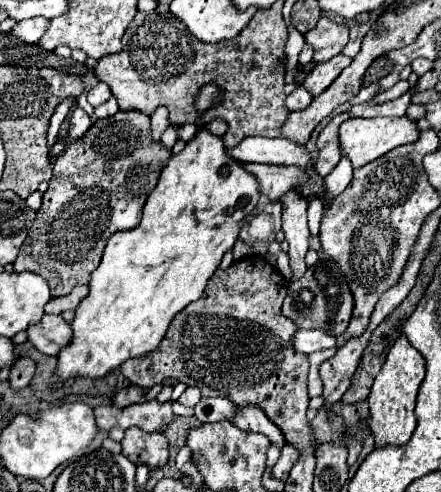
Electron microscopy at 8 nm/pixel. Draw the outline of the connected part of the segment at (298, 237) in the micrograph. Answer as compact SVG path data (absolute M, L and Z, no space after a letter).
M296 191L284 195L282 199L282 231L286 233L286 241L290 243L287 254L290 255L290 267L292 267L292 281L300 279L304 275L306 267L306 251L308 251L308 201L298 195Z

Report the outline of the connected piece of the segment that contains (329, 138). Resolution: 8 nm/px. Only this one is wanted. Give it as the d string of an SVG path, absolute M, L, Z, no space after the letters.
M344 111L336 117L332 117L332 121L328 123L328 127L320 133L318 137L318 149L320 149L320 157L316 159L316 171L320 175L330 175L332 169L338 165L340 161L340 147L338 147L338 127L342 121L348 121L350 119L350 113Z

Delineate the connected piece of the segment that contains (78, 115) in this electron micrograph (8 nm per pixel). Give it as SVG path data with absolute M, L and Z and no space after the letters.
M74 109L72 117L70 117L70 131L68 133L72 139L80 139L90 129L90 125L92 125L90 117L82 109Z

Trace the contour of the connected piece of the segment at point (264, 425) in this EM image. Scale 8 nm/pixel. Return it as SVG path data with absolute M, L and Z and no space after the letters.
M248 405L248 407L238 407L236 415L232 419L232 423L236 427L240 427L242 431L256 431L262 433L270 439L270 443L276 443L278 447L284 447L284 435L280 433L280 429L266 417L266 413L256 407L256 405Z

